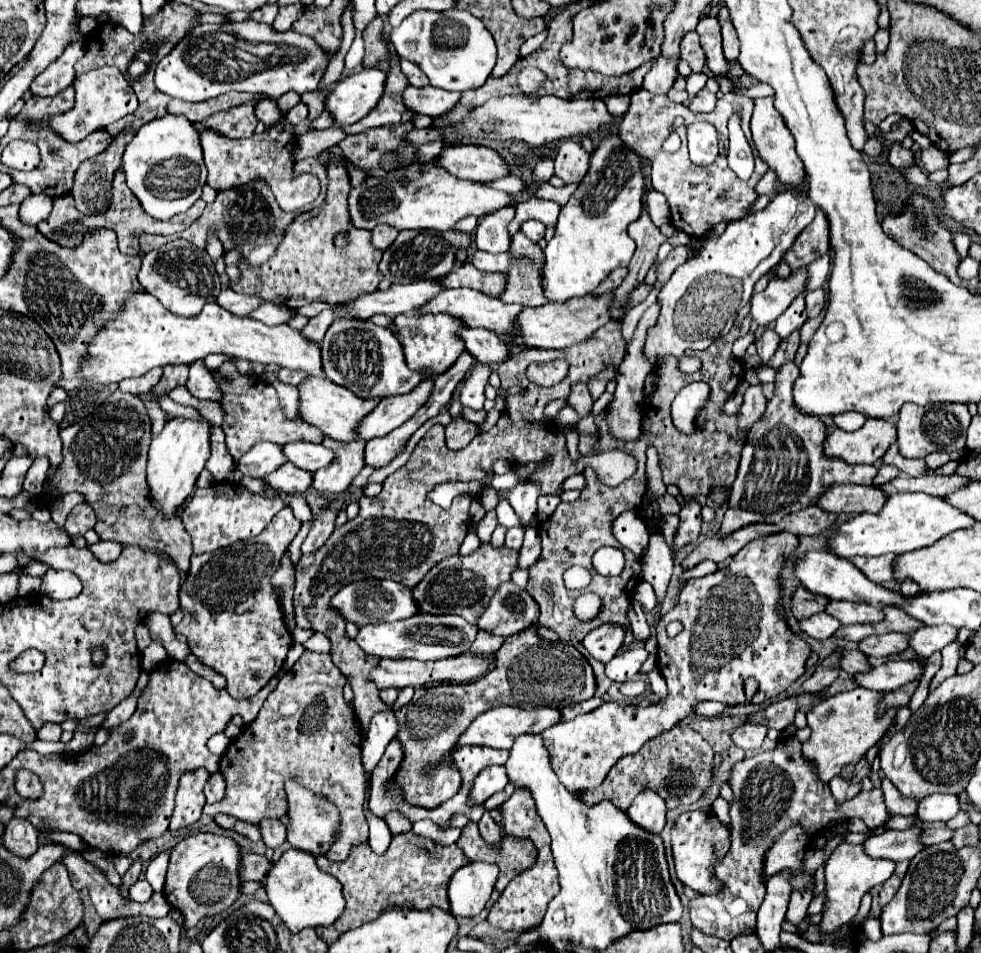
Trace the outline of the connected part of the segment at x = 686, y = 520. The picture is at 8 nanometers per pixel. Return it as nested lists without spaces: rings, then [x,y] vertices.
[[[685,500],[681,512],[679,512],[679,534],[675,536],[675,548],[679,550],[687,542],[693,542],[699,538],[701,532],[701,504],[699,500]]]

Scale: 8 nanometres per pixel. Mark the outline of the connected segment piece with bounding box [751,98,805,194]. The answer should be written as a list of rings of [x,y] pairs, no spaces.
[[[757,98],[755,100],[753,118],[751,118],[751,132],[753,132],[753,140],[759,150],[761,160],[765,160],[769,164],[769,168],[777,172],[779,182],[793,184],[795,188],[791,188],[791,190],[795,194],[801,194],[801,190],[797,190],[797,186],[805,180],[805,168],[801,166],[801,158],[795,152],[793,134],[789,132],[789,128],[785,126],[785,120],[781,120],[781,114],[777,114],[777,110],[773,106],[773,98]]]

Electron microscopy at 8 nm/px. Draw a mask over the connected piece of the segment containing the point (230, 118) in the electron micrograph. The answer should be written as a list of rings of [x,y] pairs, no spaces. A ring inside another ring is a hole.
[[[245,102],[245,104],[235,106],[226,112],[217,112],[201,122],[193,123],[193,125],[198,132],[209,128],[227,138],[249,138],[259,122],[255,118],[255,104],[257,102]]]

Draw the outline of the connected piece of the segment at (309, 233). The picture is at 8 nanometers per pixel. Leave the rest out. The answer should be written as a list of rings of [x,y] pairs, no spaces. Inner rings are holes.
[[[331,162],[327,166],[327,176],[329,186],[325,202],[319,208],[313,208],[311,216],[309,212],[303,212],[287,226],[281,244],[265,264],[251,268],[241,260],[237,262],[241,278],[237,282],[229,282],[233,292],[259,296],[261,300],[295,310],[311,302],[337,304],[345,298],[357,298],[357,294],[377,290],[383,278],[379,272],[381,254],[369,246],[369,230],[353,230],[353,226],[349,226],[349,210],[345,202],[351,184],[347,166],[341,162]],[[339,232],[347,234],[347,246],[343,248],[335,246],[335,236]]]

